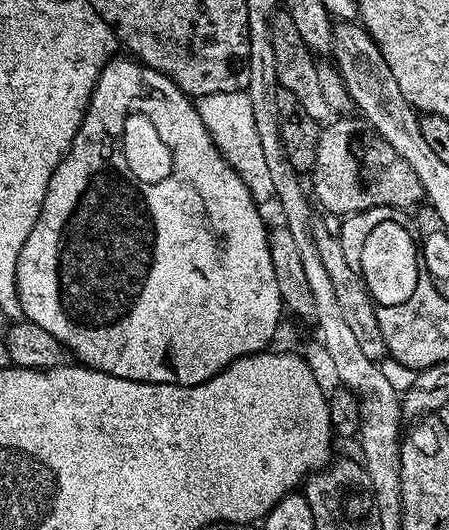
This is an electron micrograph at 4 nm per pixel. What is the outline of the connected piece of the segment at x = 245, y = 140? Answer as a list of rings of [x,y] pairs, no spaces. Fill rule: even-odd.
[[[225,91],[217,95],[198,98],[197,108],[201,123],[209,131],[217,151],[233,167],[233,171],[245,183],[256,203],[271,201],[274,198],[273,175],[265,164],[265,150],[261,148],[261,138],[257,136],[257,123],[253,123],[253,103],[249,103],[246,91]]]

